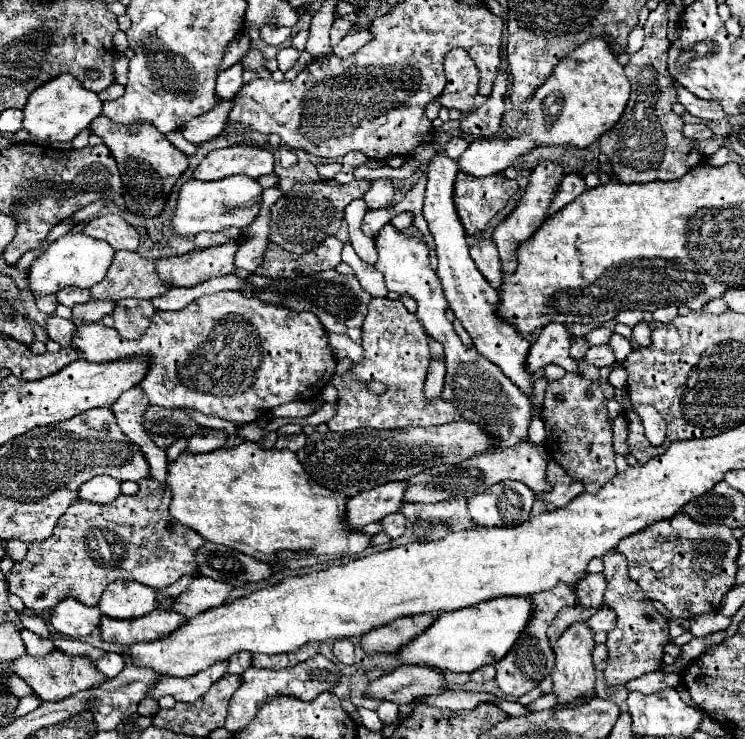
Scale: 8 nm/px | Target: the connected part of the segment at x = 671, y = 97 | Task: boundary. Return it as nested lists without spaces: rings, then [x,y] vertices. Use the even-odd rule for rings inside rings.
[[[660,1],[660,5],[648,15],[644,31],[646,31],[646,39],[644,39],[644,47],[634,53],[630,57],[630,63],[626,65],[626,77],[632,85],[632,95],[630,101],[626,105],[624,115],[620,117],[620,121],[606,131],[600,137],[600,151],[608,157],[614,177],[620,183],[650,183],[650,181],[670,181],[670,179],[680,179],[684,177],[688,171],[692,171],[696,165],[700,165],[706,157],[696,149],[696,141],[684,137],[682,127],[684,121],[672,111],[672,105],[678,101],[676,97],[676,87],[674,87],[674,79],[670,77],[668,69],[666,69],[666,51],[670,47],[670,41],[666,39],[666,27],[668,27],[668,13],[666,13],[668,3]]]

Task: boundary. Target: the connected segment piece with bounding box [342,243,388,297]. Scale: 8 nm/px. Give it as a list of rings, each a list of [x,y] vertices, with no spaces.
[[[346,243],[344,249],[342,249],[342,261],[352,267],[354,275],[360,279],[360,285],[362,285],[372,297],[386,297],[386,295],[388,295],[388,289],[386,289],[386,283],[384,283],[384,277],[380,275],[380,271],[378,271],[374,265],[364,263],[364,261],[356,255],[356,251],[352,249],[350,243]]]

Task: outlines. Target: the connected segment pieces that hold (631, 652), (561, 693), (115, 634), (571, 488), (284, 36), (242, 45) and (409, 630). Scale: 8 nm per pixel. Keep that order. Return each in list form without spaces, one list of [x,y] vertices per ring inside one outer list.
[[[608,551],[604,555],[604,577],[606,577],[606,593],[604,593],[604,605],[612,609],[618,615],[618,625],[614,631],[608,633],[606,649],[608,649],[608,661],[604,667],[606,685],[610,689],[620,689],[628,681],[658,671],[662,667],[664,647],[670,643],[668,633],[668,621],[658,615],[656,607],[652,605],[652,599],[646,597],[646,593],[628,577],[626,559],[618,551]]]
[[[574,623],[570,625],[562,637],[558,639],[556,647],[554,647],[554,667],[552,667],[552,683],[554,683],[554,695],[556,695],[556,703],[558,705],[566,705],[566,703],[574,703],[576,699],[584,697],[586,701],[590,701],[592,697],[596,697],[596,689],[594,689],[594,665],[592,665],[592,649],[594,649],[594,639],[592,639],[592,629],[588,629],[586,623]]]
[[[156,609],[136,621],[112,621],[110,617],[100,619],[100,635],[108,643],[132,645],[140,641],[156,641],[174,629],[178,629],[186,619],[178,613],[156,613]]]
[[[554,461],[548,463],[548,481],[552,483],[552,491],[544,493],[544,495],[536,495],[536,499],[554,503],[556,507],[568,505],[574,497],[578,497],[584,491],[584,485],[580,481],[568,477],[568,473]]]
[[[264,25],[260,31],[260,39],[266,45],[282,45],[284,41],[288,41],[292,37],[292,29],[290,27],[278,27],[278,25]]]
[[[240,33],[240,35],[228,45],[228,49],[226,49],[226,53],[224,53],[224,59],[222,59],[222,63],[220,63],[220,71],[224,71],[224,69],[232,67],[234,63],[238,63],[240,57],[244,57],[244,53],[246,53],[248,49],[250,49],[250,37],[248,37],[248,33]]]
[[[416,615],[416,617],[398,617],[396,621],[372,629],[360,639],[360,645],[366,653],[398,653],[414,637],[424,633],[438,615]]]

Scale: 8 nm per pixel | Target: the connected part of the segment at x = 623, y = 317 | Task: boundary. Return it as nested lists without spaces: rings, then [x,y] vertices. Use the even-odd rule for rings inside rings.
[[[620,311],[616,315],[618,323],[624,323],[628,327],[636,327],[638,323],[642,323],[642,313],[640,311]]]

